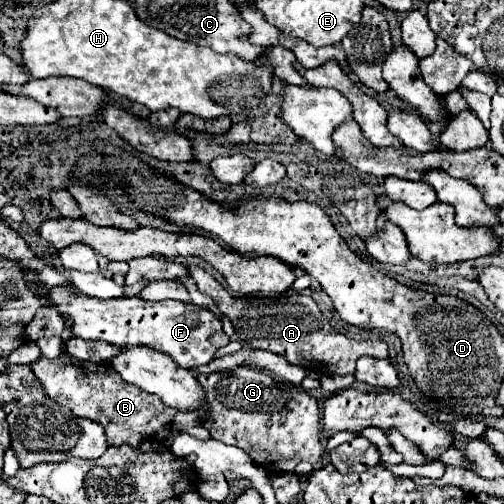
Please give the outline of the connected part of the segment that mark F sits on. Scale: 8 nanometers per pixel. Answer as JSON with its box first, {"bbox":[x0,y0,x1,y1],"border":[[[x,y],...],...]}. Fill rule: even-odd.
{"bbox":[51,287,229,369],"border":[[[55,287],[55,291],[51,291],[51,299],[65,317],[73,319],[75,337],[89,339],[89,341],[97,339],[119,347],[125,345],[155,347],[157,351],[173,357],[173,361],[185,369],[195,369],[209,363],[215,351],[229,343],[229,337],[221,329],[221,321],[213,313],[191,303],[179,303],[179,301],[151,303],[151,301],[143,301],[141,297],[103,301],[103,299],[91,299],[87,295],[71,293],[65,287]]]}

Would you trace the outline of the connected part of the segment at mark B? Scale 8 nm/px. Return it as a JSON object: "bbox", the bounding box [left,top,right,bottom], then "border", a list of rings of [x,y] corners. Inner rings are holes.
{"bbox":[33,353,175,447],"border":[[[63,353],[59,359],[39,359],[33,363],[33,373],[41,381],[43,391],[55,399],[57,403],[69,407],[77,417],[87,417],[99,425],[103,425],[109,445],[131,445],[139,447],[145,439],[149,439],[159,427],[171,423],[175,409],[169,409],[157,395],[145,393],[143,389],[125,383],[111,365],[93,365],[79,363],[69,353]]]}

